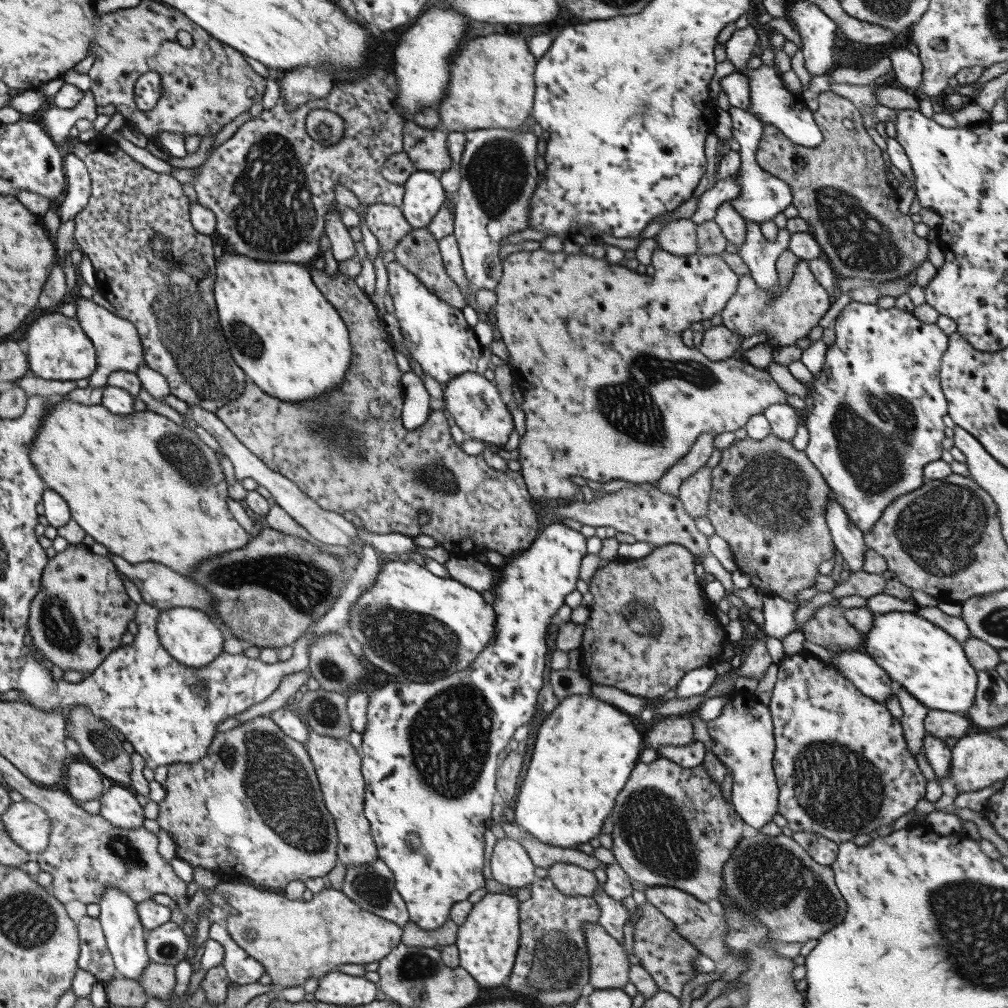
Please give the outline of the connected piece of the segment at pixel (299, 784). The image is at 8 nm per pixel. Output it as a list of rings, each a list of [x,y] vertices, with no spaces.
[[[257,716],[249,722],[239,724],[237,728],[231,728],[227,732],[215,734],[211,738],[211,744],[205,752],[205,756],[201,760],[195,762],[185,762],[185,764],[171,764],[167,766],[167,780],[163,782],[165,788],[165,798],[159,802],[159,816],[157,822],[161,826],[161,830],[169,832],[173,842],[175,842],[175,856],[189,862],[191,866],[203,866],[207,870],[211,870],[213,874],[225,874],[225,876],[243,876],[245,880],[253,882],[255,888],[261,890],[275,890],[275,888],[285,888],[289,882],[293,880],[307,880],[307,878],[321,878],[327,876],[327,872],[335,866],[337,858],[337,828],[335,828],[335,820],[331,816],[331,812],[325,806],[323,800],[323,792],[319,788],[317,782],[317,774],[315,774],[315,766],[311,762],[311,756],[307,754],[305,746],[301,746],[297,740],[289,738],[287,734],[283,734],[277,724],[271,722],[269,716]]]

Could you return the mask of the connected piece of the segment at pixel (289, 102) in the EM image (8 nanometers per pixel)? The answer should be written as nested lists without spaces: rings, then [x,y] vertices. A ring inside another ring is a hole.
[[[243,56],[243,60],[261,78],[273,78],[275,80],[275,84],[279,88],[279,98],[283,98],[285,110],[289,114],[295,112],[299,106],[311,102],[311,100],[323,100],[333,88],[333,80],[329,74],[321,74],[321,72],[315,72],[311,68],[307,68],[307,70],[299,68],[299,70],[287,72],[283,78],[277,78],[277,76],[271,76],[269,70],[261,62],[257,62],[249,56]]]

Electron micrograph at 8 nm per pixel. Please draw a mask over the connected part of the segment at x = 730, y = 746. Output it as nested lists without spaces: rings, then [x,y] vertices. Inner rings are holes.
[[[731,692],[723,712],[707,722],[709,736],[717,742],[711,748],[711,754],[725,764],[727,772],[731,772],[733,788],[731,788],[731,804],[743,824],[761,830],[771,822],[775,814],[779,814],[779,786],[773,774],[773,724],[769,716],[769,708],[761,706],[751,694]]]

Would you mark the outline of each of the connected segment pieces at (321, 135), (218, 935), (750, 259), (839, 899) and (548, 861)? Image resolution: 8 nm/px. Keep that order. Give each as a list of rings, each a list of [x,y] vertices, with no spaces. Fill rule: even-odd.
[[[311,110],[305,118],[305,130],[311,140],[315,140],[323,146],[329,146],[339,140],[343,122],[341,122],[341,116],[337,116],[335,112]]]
[[[211,924],[209,926],[209,940],[217,940],[223,950],[223,968],[227,970],[229,978],[229,988],[237,986],[249,986],[255,984],[261,974],[265,974],[265,968],[251,958],[227,932],[225,924]]]
[[[745,220],[745,240],[737,250],[737,256],[749,270],[749,276],[757,282],[757,286],[773,288],[773,284],[777,282],[775,262],[777,256],[787,250],[789,238],[791,234],[787,232],[787,228],[783,228],[777,232],[777,242],[767,242],[757,222]]]
[[[783,834],[743,838],[723,864],[721,896],[723,914],[737,908],[749,920],[767,928],[763,946],[777,946],[785,942],[807,942],[829,932],[845,920],[847,904],[835,886],[835,876],[829,866],[817,864],[793,838]]]
[[[523,836],[523,838],[515,838],[515,842],[525,850],[525,854],[531,858],[531,862],[535,864],[535,868],[543,868],[549,870],[553,864],[575,864],[579,868],[585,870],[595,870],[595,868],[603,868],[607,870],[607,864],[599,862],[595,856],[587,856],[579,850],[569,850],[569,848],[553,848],[553,846],[545,846],[541,842],[537,842],[531,836]]]

